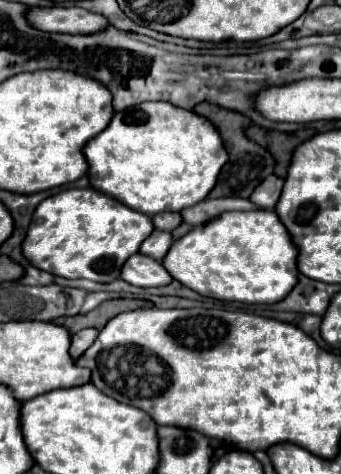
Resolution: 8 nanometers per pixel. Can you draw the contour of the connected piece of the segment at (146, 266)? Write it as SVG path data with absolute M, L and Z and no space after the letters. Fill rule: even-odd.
M134 254L126 260L120 278L132 286L142 286L142 288L166 286L172 282L172 276L168 276L168 272L162 268L160 262L142 254Z

